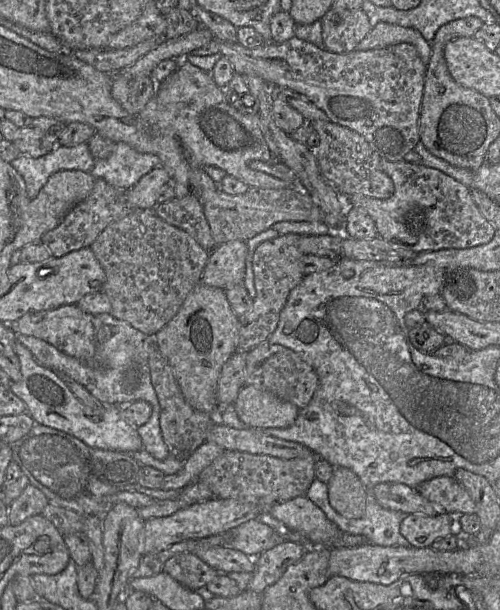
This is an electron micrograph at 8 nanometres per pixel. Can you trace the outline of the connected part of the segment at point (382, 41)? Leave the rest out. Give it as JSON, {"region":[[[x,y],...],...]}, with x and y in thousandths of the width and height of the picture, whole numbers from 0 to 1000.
{"region":[[[760,36],[746,44],[710,82],[760,80],[798,70],[826,74],[834,80],[844,100],[852,107],[856,105],[864,89],[862,70],[852,67],[844,56],[828,46],[804,44],[772,36]]]}

